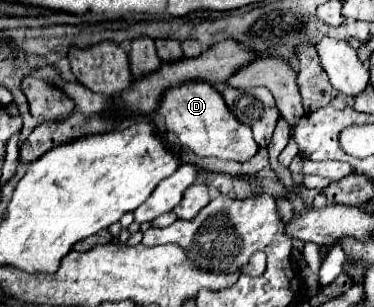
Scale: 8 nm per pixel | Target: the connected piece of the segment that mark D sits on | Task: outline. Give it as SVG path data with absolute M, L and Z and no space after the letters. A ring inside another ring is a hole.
M186 82L166 90L158 102L156 114L164 120L170 136L176 138L184 150L190 150L200 158L214 156L222 160L246 162L260 150L250 134L250 128L242 128L242 124L226 108L220 92L210 82Z

